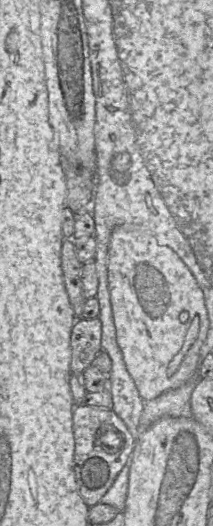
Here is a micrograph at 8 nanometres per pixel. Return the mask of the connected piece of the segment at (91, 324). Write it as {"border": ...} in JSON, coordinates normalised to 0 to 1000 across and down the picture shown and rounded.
{"border":[[[362,605],[329,643],[333,709],[390,709],[432,696],[474,660],[479,616],[465,605]]]}

